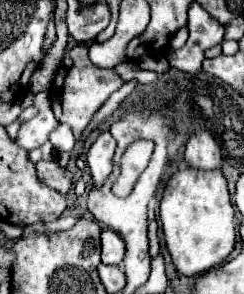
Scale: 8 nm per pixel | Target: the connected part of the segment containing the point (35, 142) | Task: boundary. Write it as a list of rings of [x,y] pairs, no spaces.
[[[38,92],[38,110],[40,114],[34,116],[32,120],[22,122],[18,136],[16,136],[16,144],[24,150],[34,150],[38,146],[42,146],[48,140],[48,134],[58,126],[58,120],[52,114],[50,108],[50,94],[48,92]]]

